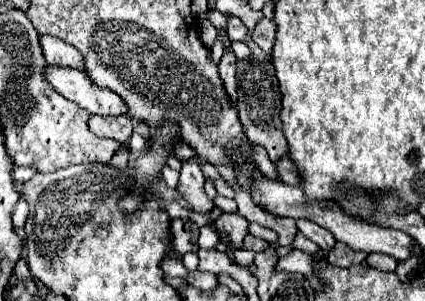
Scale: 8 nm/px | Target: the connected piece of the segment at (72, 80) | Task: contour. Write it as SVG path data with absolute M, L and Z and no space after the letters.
M46 67L46 79L60 95L92 115L126 115L126 103L120 95L106 87L98 87L78 69Z

